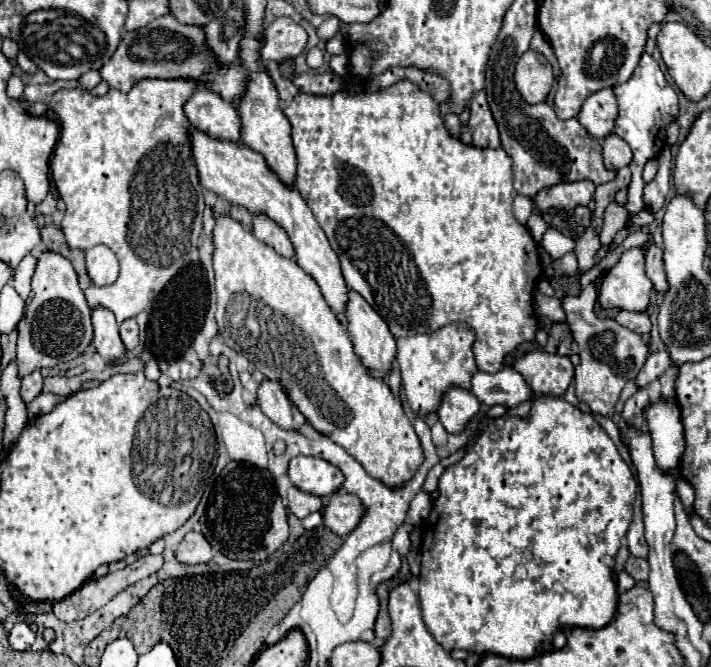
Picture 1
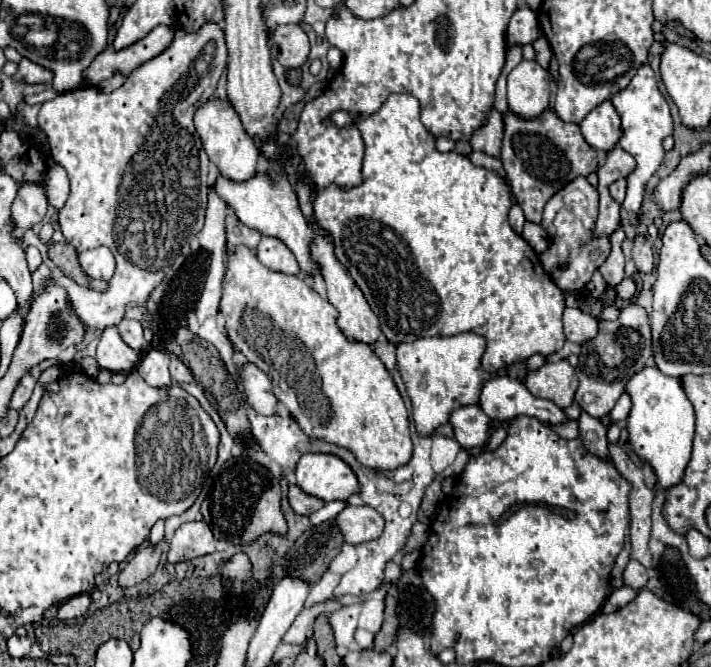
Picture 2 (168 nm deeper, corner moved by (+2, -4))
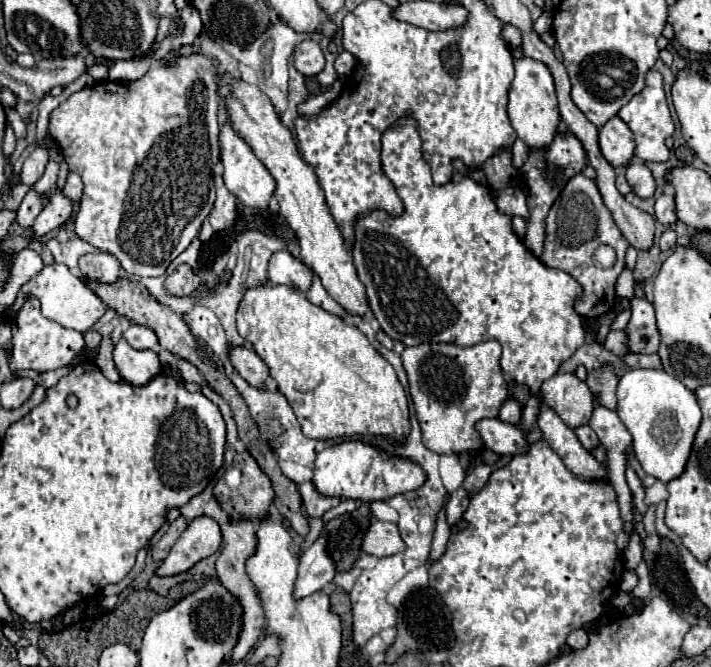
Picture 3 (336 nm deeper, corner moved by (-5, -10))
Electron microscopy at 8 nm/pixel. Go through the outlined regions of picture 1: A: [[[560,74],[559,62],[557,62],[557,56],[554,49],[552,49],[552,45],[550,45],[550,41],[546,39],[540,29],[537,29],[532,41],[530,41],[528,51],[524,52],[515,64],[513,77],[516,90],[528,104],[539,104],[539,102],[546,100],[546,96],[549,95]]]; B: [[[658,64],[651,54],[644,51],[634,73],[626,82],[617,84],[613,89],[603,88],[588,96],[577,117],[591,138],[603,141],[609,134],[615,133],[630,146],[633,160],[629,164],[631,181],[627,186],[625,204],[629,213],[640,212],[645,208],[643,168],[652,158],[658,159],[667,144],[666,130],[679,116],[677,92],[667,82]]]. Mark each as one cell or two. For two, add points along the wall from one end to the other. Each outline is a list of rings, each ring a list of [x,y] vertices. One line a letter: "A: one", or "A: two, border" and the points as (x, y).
A: two, border (529, 49), (541, 53), (547, 59), (556, 79)
B: two, border (613, 89), (618, 109), (613, 132)

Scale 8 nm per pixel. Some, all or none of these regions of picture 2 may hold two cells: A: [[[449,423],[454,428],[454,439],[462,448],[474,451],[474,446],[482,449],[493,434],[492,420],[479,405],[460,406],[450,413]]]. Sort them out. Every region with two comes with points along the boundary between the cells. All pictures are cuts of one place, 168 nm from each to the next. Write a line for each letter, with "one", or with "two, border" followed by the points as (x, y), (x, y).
A: one

